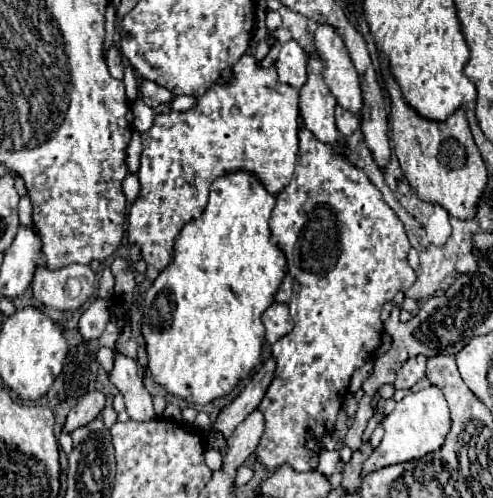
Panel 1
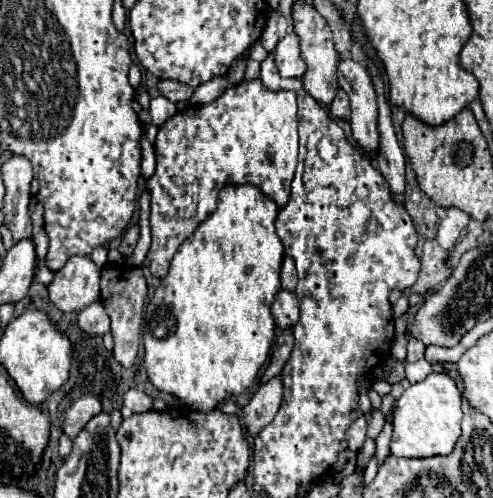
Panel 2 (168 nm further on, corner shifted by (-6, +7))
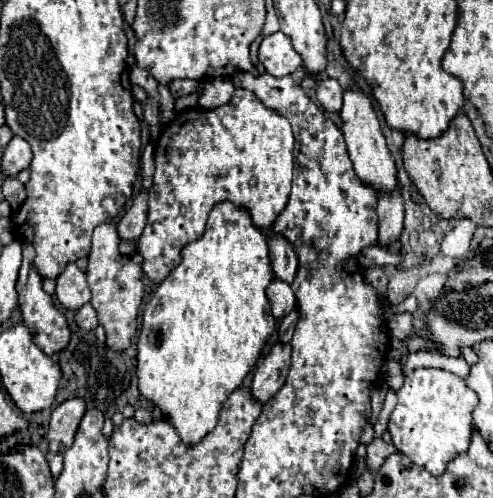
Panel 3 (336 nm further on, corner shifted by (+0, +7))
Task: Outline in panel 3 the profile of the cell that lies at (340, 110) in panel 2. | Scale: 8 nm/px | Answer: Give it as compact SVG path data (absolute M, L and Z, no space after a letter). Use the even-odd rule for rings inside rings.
M325 78L317 86L317 100L327 112L339 112L343 104L343 88L337 80Z

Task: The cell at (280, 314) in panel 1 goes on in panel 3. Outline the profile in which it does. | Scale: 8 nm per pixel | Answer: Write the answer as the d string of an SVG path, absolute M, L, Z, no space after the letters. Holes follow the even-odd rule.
M273 278L265 292L267 292L267 298L271 302L273 316L277 320L287 316L295 308L295 294L293 294L293 290L291 290L291 286L287 282Z

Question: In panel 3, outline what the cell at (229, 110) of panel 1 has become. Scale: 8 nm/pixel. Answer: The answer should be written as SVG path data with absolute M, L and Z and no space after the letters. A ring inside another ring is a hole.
M237 88L231 102L205 110L205 108L189 108L175 116L171 126L165 126L161 138L155 146L155 176L153 190L149 192L149 212L147 226L137 240L137 250L143 256L143 272L145 276L159 284L163 282L171 270L181 260L181 250L203 236L207 216L211 208L219 202L233 202L239 208L245 208L251 214L251 220L257 228L269 228L279 212L285 208L289 192L291 192L291 172L293 172L293 132L289 120L279 116L277 112L265 108L261 100L249 90Z

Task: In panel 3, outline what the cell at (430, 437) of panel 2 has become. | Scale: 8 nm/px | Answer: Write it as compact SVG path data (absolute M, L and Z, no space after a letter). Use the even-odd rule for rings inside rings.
M415 368L407 374L403 388L397 392L397 406L389 418L389 432L395 448L409 456L413 464L425 468L433 476L441 476L447 464L467 452L473 420L471 412L477 406L477 394L453 372L439 368Z

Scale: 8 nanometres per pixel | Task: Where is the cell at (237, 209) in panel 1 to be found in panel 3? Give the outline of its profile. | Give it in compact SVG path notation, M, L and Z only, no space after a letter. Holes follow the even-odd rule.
M221 202L221 204L217 204L217 206L211 210L209 220L207 220L205 234L203 234L199 240L187 244L187 246L183 248L181 254L183 254L181 264L157 286L157 290L155 290L151 302L147 304L147 308L145 308L145 312L143 312L143 326L141 326L139 342L137 342L137 378L139 378L139 392L141 392L147 400L151 400L155 406L159 406L161 412L163 412L163 416L167 416L169 422L171 422L171 426L177 430L179 438L181 438L187 446L193 446L193 444L199 444L199 442L215 428L217 418L219 418L219 412L221 412L225 400L229 398L229 394L231 394L233 390L237 390L237 388L243 384L245 376L247 376L247 374L253 370L253 366L257 364L257 360L259 360L259 356L261 356L261 350L263 350L267 338L269 338L269 336L273 334L273 330L275 330L275 318L273 318L273 314L271 314L269 300L267 300L267 296L265 296L265 288L267 288L267 284L273 280L273 268L271 268L271 260L269 260L269 250L267 250L267 238L265 238L265 234L263 234L259 228L253 226L251 216L249 216L247 210L237 208L237 206L231 204L231 202Z

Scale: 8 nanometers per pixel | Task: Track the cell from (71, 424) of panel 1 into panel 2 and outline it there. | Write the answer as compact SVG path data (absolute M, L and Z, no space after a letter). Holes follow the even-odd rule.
M85 394L77 402L71 404L71 408L65 412L65 422L63 422L63 432L71 438L75 438L81 428L101 412L101 402L99 398Z

